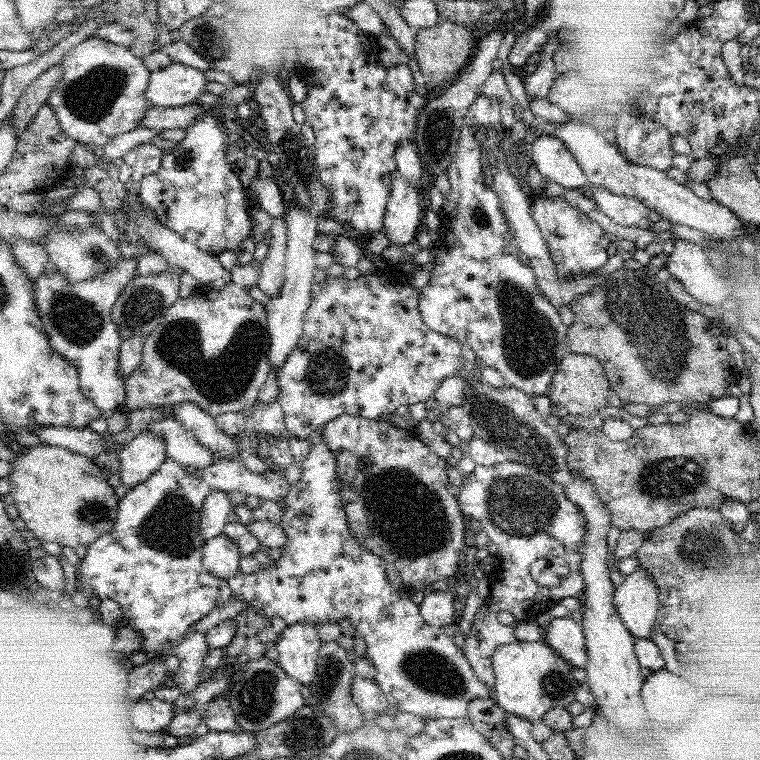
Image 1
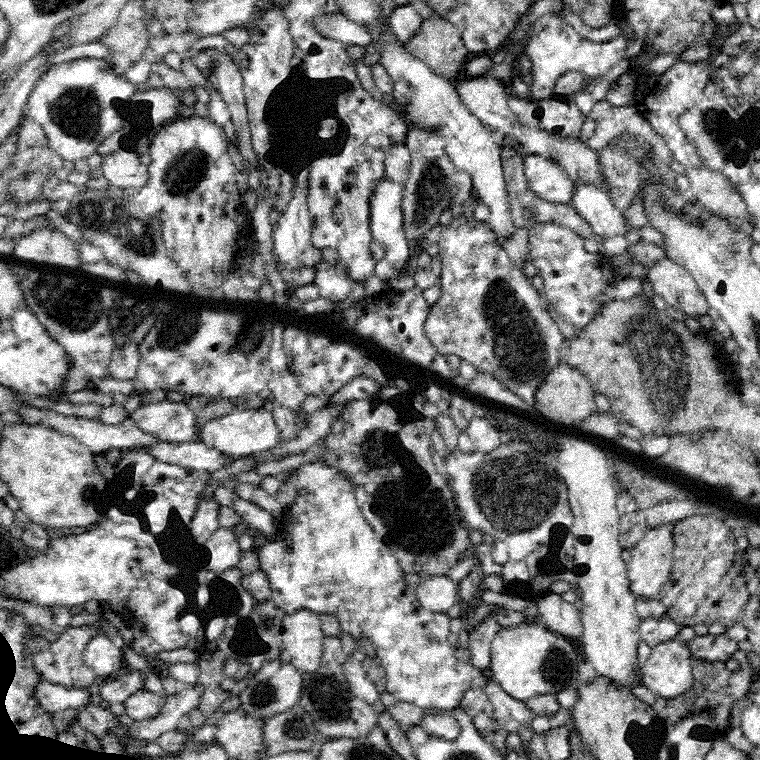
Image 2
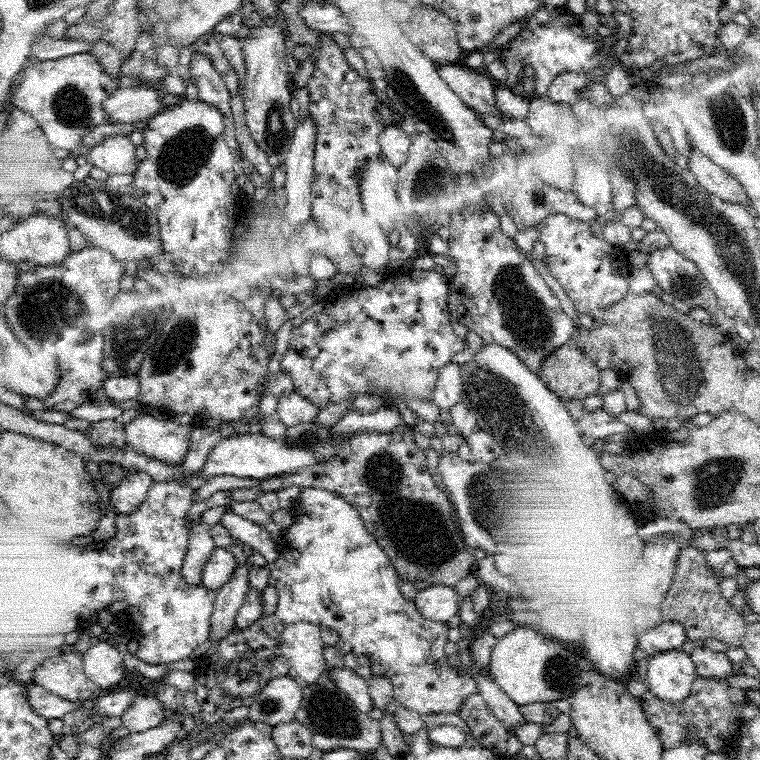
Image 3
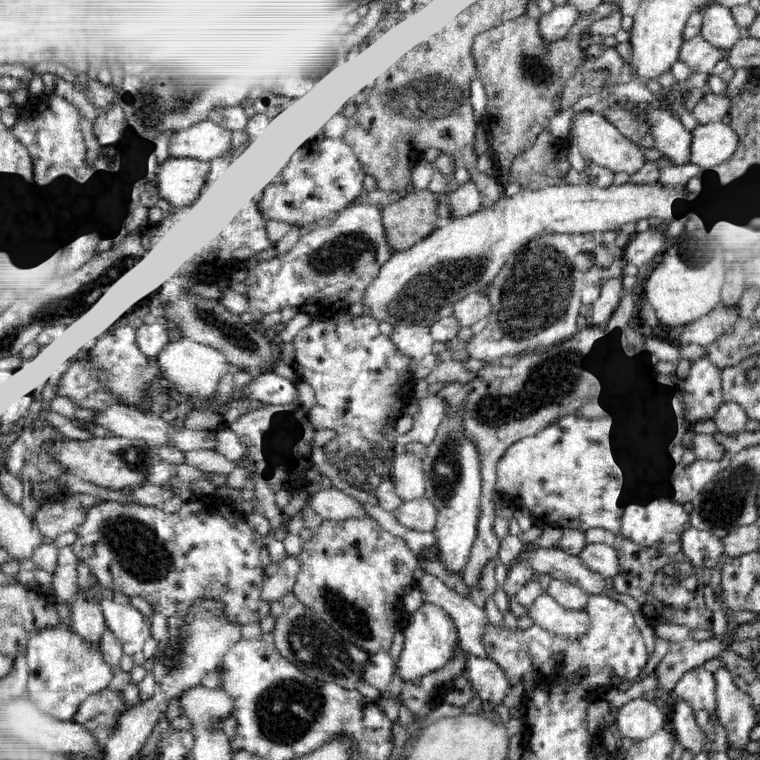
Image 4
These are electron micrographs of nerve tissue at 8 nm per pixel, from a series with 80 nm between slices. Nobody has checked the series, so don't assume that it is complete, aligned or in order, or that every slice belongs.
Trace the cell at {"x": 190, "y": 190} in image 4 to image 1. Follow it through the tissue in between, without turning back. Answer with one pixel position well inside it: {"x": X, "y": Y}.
{"x": 554, "y": 159}

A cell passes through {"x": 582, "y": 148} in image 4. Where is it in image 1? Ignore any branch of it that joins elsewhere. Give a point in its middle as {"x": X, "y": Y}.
{"x": 637, "y": 598}

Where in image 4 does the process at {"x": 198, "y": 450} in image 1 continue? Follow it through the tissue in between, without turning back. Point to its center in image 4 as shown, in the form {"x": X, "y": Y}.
{"x": 430, "y": 641}

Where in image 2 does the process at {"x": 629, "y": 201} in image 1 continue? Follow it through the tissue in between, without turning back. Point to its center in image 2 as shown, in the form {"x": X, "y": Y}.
{"x": 607, "y": 221}

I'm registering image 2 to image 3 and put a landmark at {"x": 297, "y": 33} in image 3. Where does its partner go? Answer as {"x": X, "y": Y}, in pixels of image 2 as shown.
{"x": 299, "y": 43}

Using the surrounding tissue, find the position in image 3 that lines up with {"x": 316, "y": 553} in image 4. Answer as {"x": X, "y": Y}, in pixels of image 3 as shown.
{"x": 221, "y": 321}

